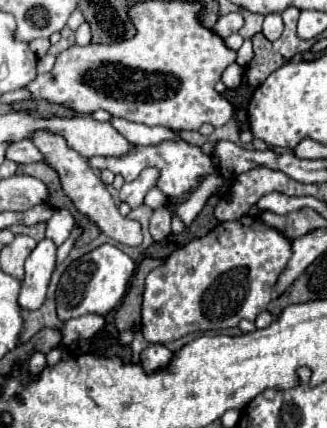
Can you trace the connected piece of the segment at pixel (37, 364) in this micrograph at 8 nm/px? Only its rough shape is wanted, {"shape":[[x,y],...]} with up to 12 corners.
{"shape":[[36,352],[30,358],[30,376],[38,378],[46,368],[46,356]]}

